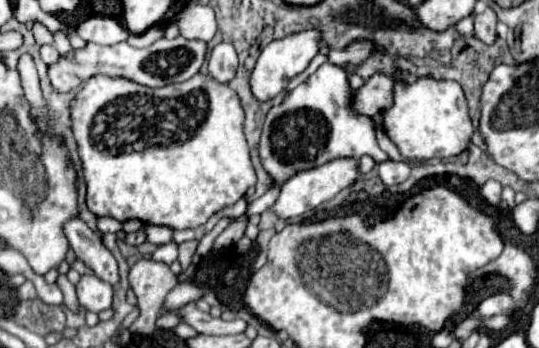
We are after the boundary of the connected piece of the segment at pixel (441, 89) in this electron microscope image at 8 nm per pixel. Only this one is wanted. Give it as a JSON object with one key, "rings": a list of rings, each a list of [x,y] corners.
{"rings":[[[421,78],[413,84],[395,80],[395,104],[383,110],[383,126],[401,156],[415,160],[459,156],[469,146],[473,134],[463,88],[457,82],[433,78]]]}

